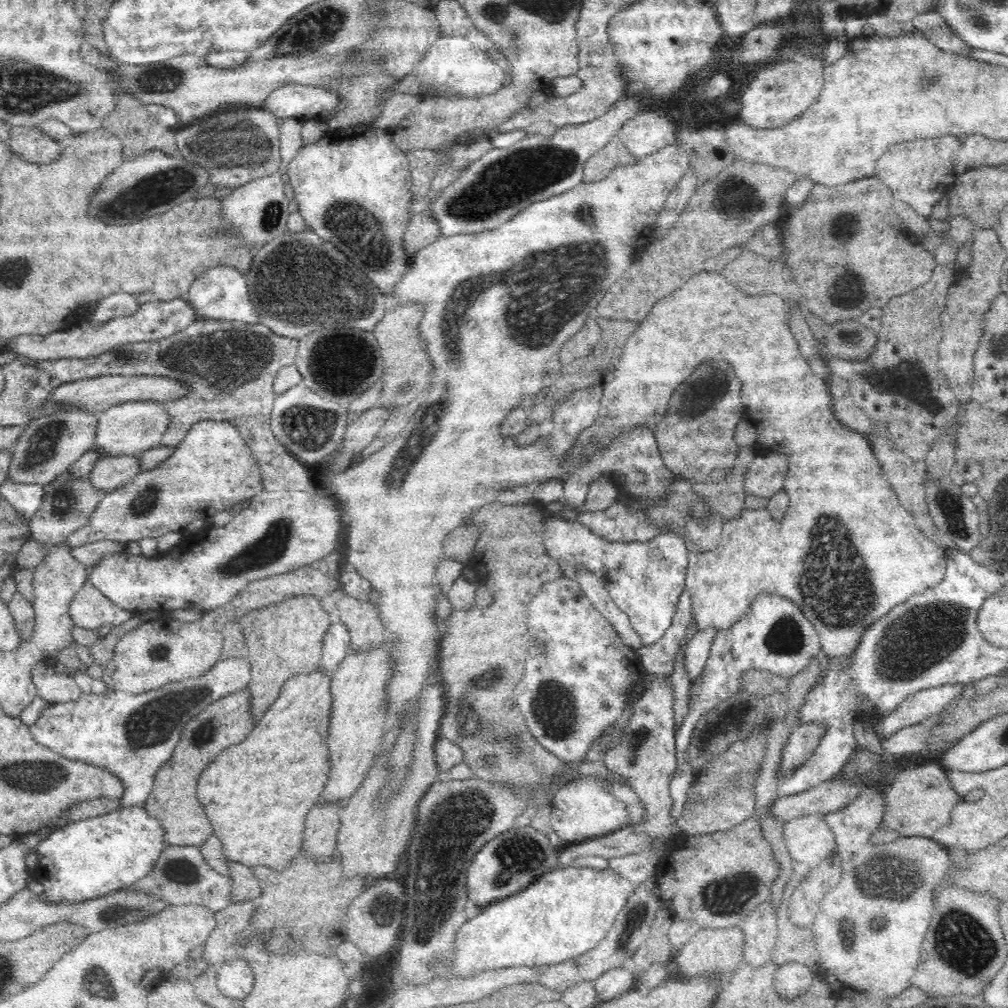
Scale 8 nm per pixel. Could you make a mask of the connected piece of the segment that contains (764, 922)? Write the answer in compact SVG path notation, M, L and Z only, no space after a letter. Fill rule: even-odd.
M770 902L760 904L746 918L742 918L738 926L744 930L746 936L744 962L752 966L764 966L770 960L778 936L776 912Z

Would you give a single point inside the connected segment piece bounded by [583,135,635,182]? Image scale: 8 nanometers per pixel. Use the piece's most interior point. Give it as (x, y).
(615, 153)

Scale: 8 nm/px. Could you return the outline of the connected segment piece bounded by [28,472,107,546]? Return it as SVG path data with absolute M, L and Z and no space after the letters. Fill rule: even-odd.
M67 472L58 476L54 482L44 487L44 500L42 506L34 512L28 525L31 529L31 536L35 541L47 546L67 542L68 536L88 524L92 513L98 503L107 495L106 491L94 488L89 477L74 478Z

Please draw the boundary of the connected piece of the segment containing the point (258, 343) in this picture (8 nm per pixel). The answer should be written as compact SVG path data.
M196 320L188 328L162 340L135 342L123 344L110 349L104 354L90 358L65 358L58 360L43 360L37 362L37 368L47 372L51 378L58 378L60 382L69 383L82 379L94 379L98 376L161 376L183 380L189 386L185 397L160 402L168 413L170 424L167 426L166 437L162 438L164 446L176 446L182 442L189 428L201 420L228 421L237 426L237 431L245 440L245 444L252 453L254 460L260 465L263 478L263 488L266 491L284 491L294 489L307 491L315 484L310 482L308 468L287 451L274 438L270 430L270 418L277 394L273 389L273 382L281 368L295 362L299 351L299 340L277 336L264 325L239 323L238 321Z

